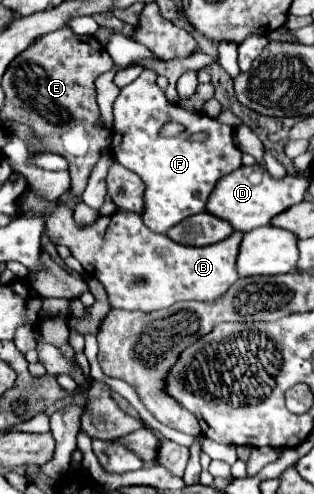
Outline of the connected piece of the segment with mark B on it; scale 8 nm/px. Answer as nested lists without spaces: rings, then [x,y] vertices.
[[[25,191],[17,199],[17,207],[19,207],[21,213],[37,211],[41,207],[49,213],[47,219],[45,219],[45,231],[49,233],[51,241],[57,243],[57,245],[67,245],[71,255],[83,265],[87,275],[91,275],[91,277],[95,277],[103,283],[111,307],[151,313],[151,311],[167,309],[173,303],[187,301],[187,299],[213,301],[213,299],[219,299],[221,295],[225,295],[225,291],[239,279],[237,271],[235,271],[235,259],[237,259],[237,253],[239,253],[239,243],[241,243],[243,233],[233,233],[227,239],[213,243],[213,245],[207,245],[207,247],[187,247],[187,245],[179,245],[179,243],[171,241],[167,235],[153,233],[151,229],[143,227],[141,215],[131,213],[131,211],[117,211],[113,215],[101,215],[93,225],[77,227],[75,221],[73,221],[71,207],[63,205],[61,201],[57,201],[55,205],[47,205],[37,195]]]

